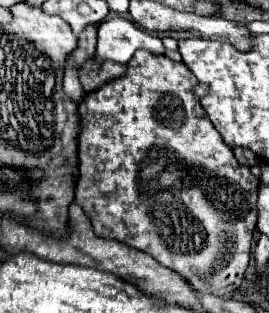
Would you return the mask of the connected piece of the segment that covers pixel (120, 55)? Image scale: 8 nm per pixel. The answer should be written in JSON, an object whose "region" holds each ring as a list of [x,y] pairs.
{"region":[[[113,17],[99,25],[99,43],[97,43],[99,61],[111,59],[127,63],[127,57],[133,57],[137,49],[147,49],[155,55],[165,53],[165,47],[159,37],[139,29],[137,25],[125,21],[123,17]]]}

